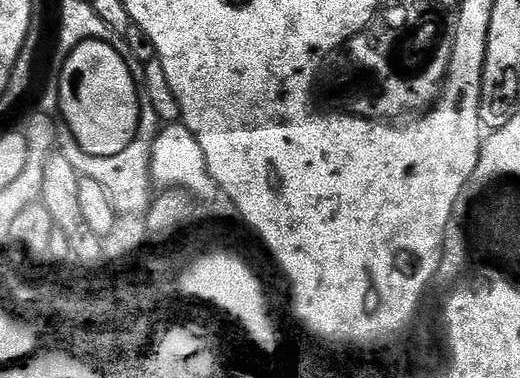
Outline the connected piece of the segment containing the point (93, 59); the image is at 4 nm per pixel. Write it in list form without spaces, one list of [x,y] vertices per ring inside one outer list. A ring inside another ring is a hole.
[[[106,40],[82,42],[58,68],[58,77],[60,81],[59,115],[64,115],[61,116],[63,123],[68,125],[78,146],[86,150],[86,154],[94,154],[98,158],[110,158],[114,154],[129,151],[137,143],[136,132],[141,131],[142,96],[138,91],[138,81],[131,76],[126,62],[114,46],[108,44]]]

